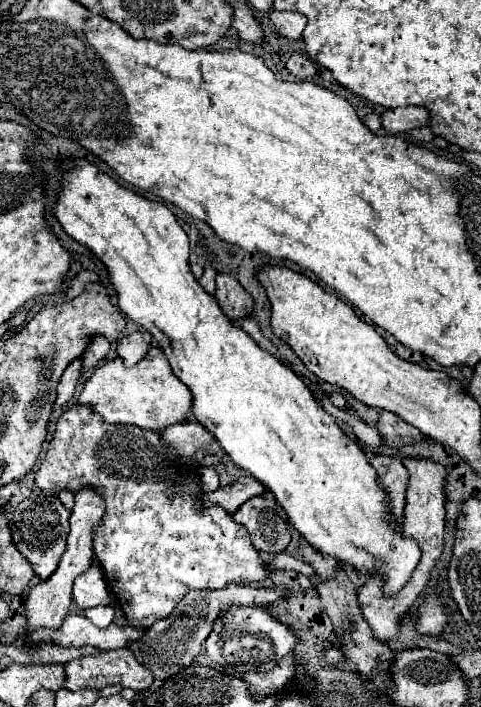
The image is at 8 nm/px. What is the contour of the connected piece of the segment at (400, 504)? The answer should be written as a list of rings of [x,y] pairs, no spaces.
[[[373,455],[371,465],[377,469],[379,483],[387,489],[391,497],[391,513],[401,519],[405,509],[405,489],[409,485],[409,471],[395,455]]]

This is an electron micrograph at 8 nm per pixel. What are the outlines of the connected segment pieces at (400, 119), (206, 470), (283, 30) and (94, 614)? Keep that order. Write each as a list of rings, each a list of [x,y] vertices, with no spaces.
[[[409,105],[409,107],[399,107],[399,109],[385,109],[383,111],[383,127],[389,133],[403,133],[419,127],[429,127],[431,115],[425,107],[421,105]]]
[[[203,467],[199,481],[201,481],[201,493],[209,493],[219,487],[219,479],[217,479],[217,473],[213,467]]]
[[[273,9],[269,13],[269,19],[275,25],[275,29],[279,31],[279,35],[287,37],[287,39],[299,39],[305,29],[305,23],[307,23],[307,19],[297,11],[275,11]]]
[[[95,607],[95,609],[87,609],[85,611],[85,617],[91,619],[97,627],[109,627],[109,615],[111,615],[111,609],[109,607]]]

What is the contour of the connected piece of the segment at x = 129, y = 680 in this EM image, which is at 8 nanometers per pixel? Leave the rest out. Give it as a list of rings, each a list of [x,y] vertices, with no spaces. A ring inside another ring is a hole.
[[[113,649],[109,653],[99,653],[95,657],[81,657],[75,661],[69,661],[65,665],[67,669],[67,681],[65,687],[69,691],[81,691],[81,689],[103,689],[107,685],[121,685],[121,687],[131,687],[133,691],[143,691],[149,689],[153,683],[153,675],[137,665],[137,659],[133,657],[131,649]]]

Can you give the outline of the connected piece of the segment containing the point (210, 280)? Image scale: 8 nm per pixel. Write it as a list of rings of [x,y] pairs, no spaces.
[[[207,267],[207,269],[203,271],[201,279],[199,279],[199,285],[201,285],[205,291],[209,291],[211,295],[215,293],[215,275],[217,275],[217,271],[215,271],[213,267]]]

